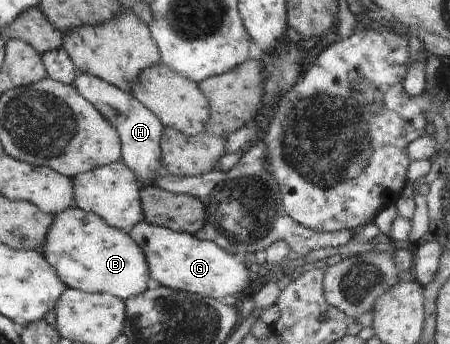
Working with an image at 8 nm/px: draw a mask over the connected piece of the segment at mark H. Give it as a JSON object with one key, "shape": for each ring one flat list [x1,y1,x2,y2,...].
{"shape":[[79,73,73,83,75,89,115,128,121,144,121,161,138,177,141,185,153,184,153,175,162,172,161,136,164,125,149,111,132,92,125,93,118,87,89,73]]}

